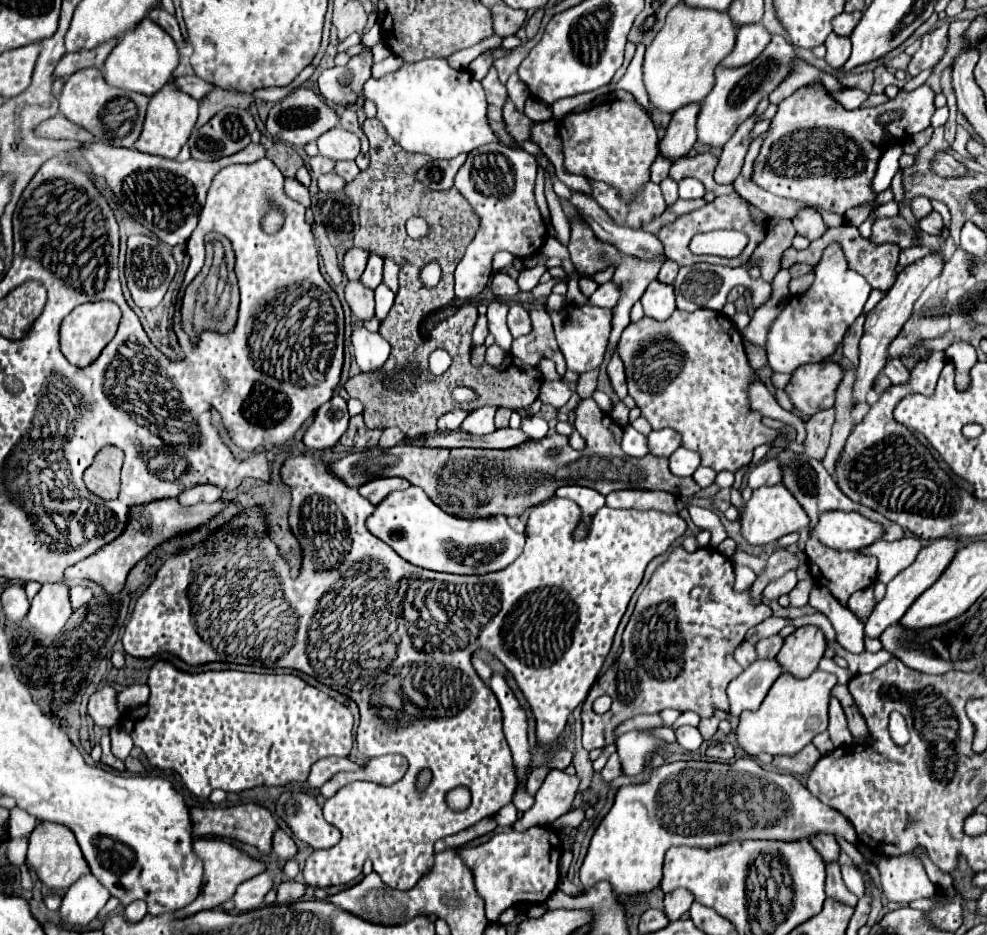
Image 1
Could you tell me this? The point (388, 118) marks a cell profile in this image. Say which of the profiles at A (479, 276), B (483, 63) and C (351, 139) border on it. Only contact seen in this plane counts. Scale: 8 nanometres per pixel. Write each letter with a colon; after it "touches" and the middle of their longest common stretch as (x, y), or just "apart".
A: touches (481, 144)
B: touches (472, 76)
C: apart

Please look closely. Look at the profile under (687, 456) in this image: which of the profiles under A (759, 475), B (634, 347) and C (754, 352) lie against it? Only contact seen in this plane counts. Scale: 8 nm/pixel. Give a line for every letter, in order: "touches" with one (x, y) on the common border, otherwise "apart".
A: apart
B: touches (693, 450)
C: apart

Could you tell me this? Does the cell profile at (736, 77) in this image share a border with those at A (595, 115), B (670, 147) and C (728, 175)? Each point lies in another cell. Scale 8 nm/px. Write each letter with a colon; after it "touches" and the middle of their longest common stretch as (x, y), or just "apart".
A: apart
B: touches (696, 121)
C: touches (735, 131)

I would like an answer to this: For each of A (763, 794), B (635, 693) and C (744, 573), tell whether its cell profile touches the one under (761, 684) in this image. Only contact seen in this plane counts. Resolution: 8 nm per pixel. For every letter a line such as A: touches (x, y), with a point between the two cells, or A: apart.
A: apart
B: touches (726, 690)
C: apart

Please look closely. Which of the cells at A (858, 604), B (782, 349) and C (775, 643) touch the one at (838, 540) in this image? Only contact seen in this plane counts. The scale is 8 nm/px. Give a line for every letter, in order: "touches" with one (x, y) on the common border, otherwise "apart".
A: apart
B: apart
C: apart

